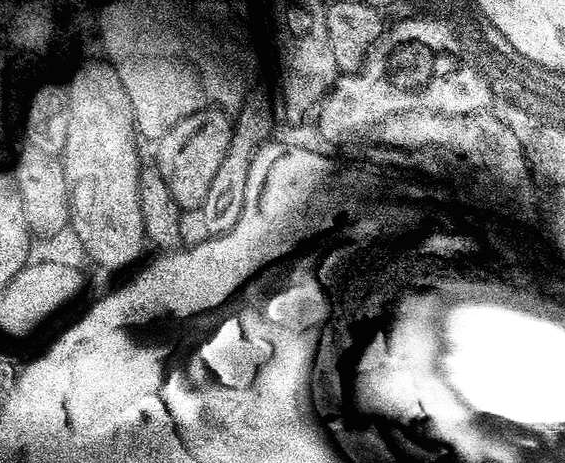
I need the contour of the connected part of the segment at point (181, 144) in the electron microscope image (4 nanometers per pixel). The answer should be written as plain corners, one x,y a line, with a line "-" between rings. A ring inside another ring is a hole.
215,107
202,109
196,115
188,115
188,119
176,123
176,127
172,127
172,131
168,131
168,135
164,135
164,139
157,142
158,154
155,155
153,164
160,171
164,184
168,186
168,191
172,191
172,199
176,199
176,203
183,211
197,210
204,203
204,199
208,199
212,179
216,179
216,173
220,171
228,155
228,147
233,138
234,121
231,114

